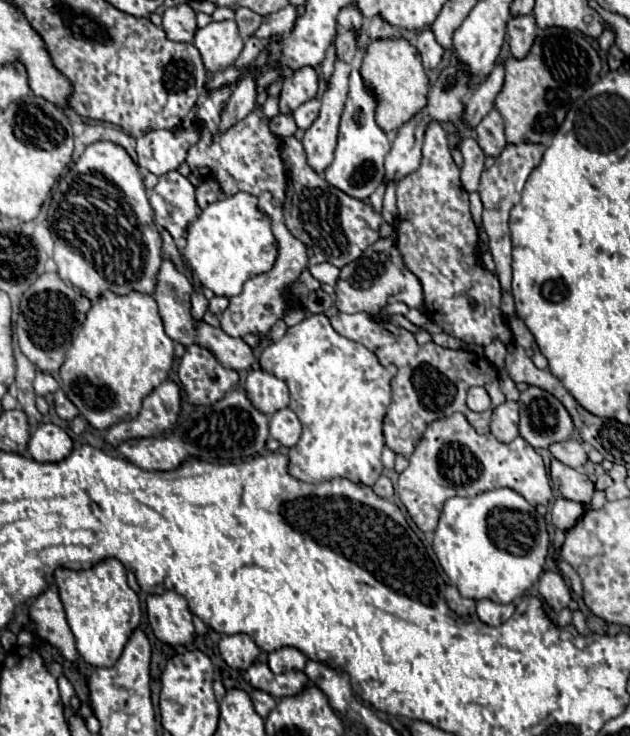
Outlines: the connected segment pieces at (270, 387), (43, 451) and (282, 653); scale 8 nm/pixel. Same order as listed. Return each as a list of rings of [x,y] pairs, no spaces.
[[[253,369],[247,375],[243,389],[249,393],[249,401],[253,401],[253,405],[257,405],[267,417],[289,405],[287,385],[263,369]]]
[[[41,423],[27,443],[27,453],[35,461],[61,461],[71,453],[71,449],[71,437],[53,423]]]
[[[281,647],[281,649],[269,653],[267,663],[273,673],[283,673],[283,671],[293,671],[293,669],[303,671],[307,657],[295,647]]]

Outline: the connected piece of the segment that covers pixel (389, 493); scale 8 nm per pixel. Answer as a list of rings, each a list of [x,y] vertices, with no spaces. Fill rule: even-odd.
[[[381,475],[381,477],[377,479],[377,483],[373,485],[373,491],[375,491],[379,497],[383,497],[383,499],[393,499],[393,483],[391,483],[391,479],[385,477],[385,475]]]

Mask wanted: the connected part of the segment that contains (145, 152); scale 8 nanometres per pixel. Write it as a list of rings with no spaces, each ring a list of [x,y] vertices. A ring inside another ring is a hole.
[[[191,127],[181,131],[179,135],[171,135],[171,131],[147,131],[137,139],[137,157],[139,167],[147,167],[155,175],[165,175],[175,171],[181,163],[185,163],[185,155],[193,143],[199,139],[199,129]]]

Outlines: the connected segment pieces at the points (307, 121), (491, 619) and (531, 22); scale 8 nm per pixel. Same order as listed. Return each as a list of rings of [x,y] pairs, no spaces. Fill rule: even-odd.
[[[309,99],[307,103],[303,103],[303,105],[293,113],[297,127],[309,129],[309,125],[315,121],[315,117],[317,117],[317,113],[319,113],[319,107],[321,107],[319,99]]]
[[[489,599],[477,601],[477,615],[485,625],[501,625],[505,623],[515,611],[515,605],[501,605],[501,603],[493,603]]]
[[[525,15],[525,17],[511,17],[507,23],[507,33],[509,33],[509,47],[513,57],[523,59],[533,41],[535,41],[535,19],[533,15]]]

